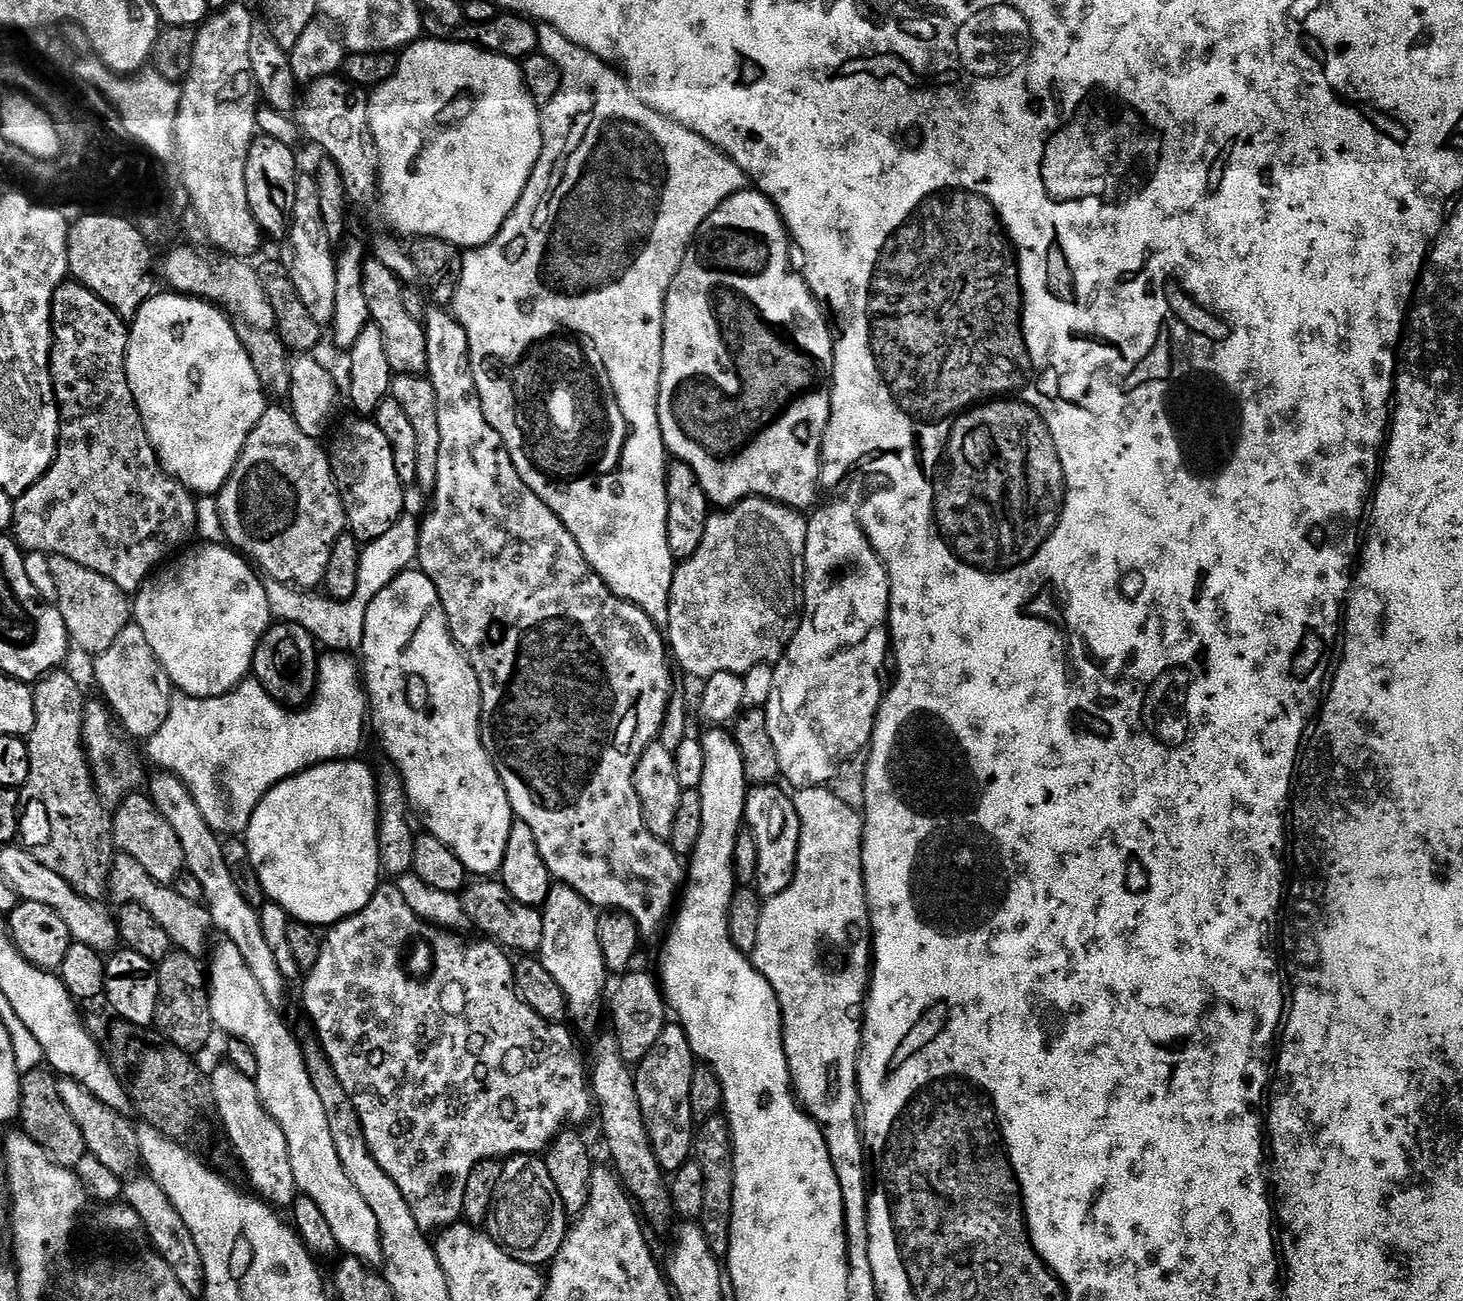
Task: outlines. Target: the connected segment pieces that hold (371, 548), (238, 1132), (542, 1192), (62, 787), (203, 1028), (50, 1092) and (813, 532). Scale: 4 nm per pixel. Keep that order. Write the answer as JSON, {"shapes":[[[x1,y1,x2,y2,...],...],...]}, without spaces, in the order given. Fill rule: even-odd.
{"shapes":[[[404,514,397,524,372,543,365,543,360,553,358,590,349,600,330,600,327,595,295,586,280,584,269,579,265,583,266,598,272,611,273,621,281,624,302,626,316,639,317,645,333,652,355,653,364,641,364,619,370,602,399,574,411,569,420,550,420,524,410,514]],[[220,1064,210,1072,212,1086,212,1103,215,1115,224,1123,224,1132,252,1183,251,1191,259,1199,275,1206,277,1209,292,1204,298,1197,294,1166,290,1166,290,1154,286,1134,272,1120,272,1115,264,1108,262,1098,256,1089,255,1079,244,1072,239,1072,232,1064]],[[533,1154,505,1159,503,1165,502,1178,492,1195,490,1220,496,1225,490,1228,490,1235,514,1259,533,1266,547,1265,560,1248,560,1240,552,1229,552,1223,555,1222,556,1215,561,1215,562,1212,554,1178,550,1178,548,1161],[544,1240,552,1241,544,1244]],[[57,670,48,673,34,688,34,714,36,715,36,721,34,722,34,730,26,737,28,749,30,750,30,778,22,789,22,811,20,814,18,840,24,851,28,852,34,858,38,858,38,862,42,862,42,866,46,866,46,870,54,870,54,874,58,874,58,878,66,878,66,882,70,882,70,886,74,886,74,890,88,900,99,901,101,899,100,895,103,892,105,895,109,891,112,878,112,861,114,859,112,822,109,809,106,807,104,801,101,800,98,793,96,793,96,783,92,781,92,770,88,766,88,756,84,752,84,706,86,697,80,693,80,688,76,685,75,678,70,673,64,671]],[[179,950,171,951,157,965,159,976,159,1000,155,1016,155,1027,160,1028,169,1043,184,1052,197,1054,204,1049,215,1033,216,1027,210,1010,206,987,206,974,199,966,199,959]],[[41,1066,29,1072,23,1073,20,1081,20,1114,19,1123,22,1131,31,1140,38,1142,46,1154,55,1164,61,1164,63,1168,79,1169,79,1164,86,1160,88,1147,86,1138,82,1138,82,1130,78,1130,78,1122,74,1120,74,1114,66,1108,66,1102,62,1102,62,1094,58,1094,58,1079,47,1067]],[[828,504,819,508,811,513,813,516,807,517,800,625,783,656,775,661,774,684,766,705,770,742,776,751,780,776,788,779,796,790,827,785,848,756,863,753,871,745,876,715,886,691,886,684,880,681,880,671,884,668,884,659,890,656,885,607,888,572,884,563,866,538,853,505]]]}

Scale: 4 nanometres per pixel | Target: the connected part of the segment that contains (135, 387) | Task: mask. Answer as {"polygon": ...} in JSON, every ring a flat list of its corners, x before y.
{"polygon":[[164,290,161,296,160,294,161,292,153,294,141,306,136,316,130,320,128,357,126,358,126,374,130,382,130,390,136,399,136,405,140,411,140,417,144,420,144,426,148,430,148,437,152,440,161,461,166,465,167,471,193,494,216,494,230,478,230,474,254,430,254,426,258,426,258,422,262,418,266,407,263,384,265,381,262,379,261,369,253,362,247,349,244,348,237,325,232,325,227,320,229,317,217,305,209,304,206,300,198,300,195,296,181,296,171,290]]}

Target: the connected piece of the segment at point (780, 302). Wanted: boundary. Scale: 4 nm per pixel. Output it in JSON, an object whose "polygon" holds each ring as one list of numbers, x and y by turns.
{"polygon":[[755,190,734,194,726,202,722,202,722,206,718,206,718,210,714,210,710,218,706,218,706,222,702,222,702,226,696,231,692,244,682,258,682,266,668,288,668,297,664,299,662,378,660,394,654,404,656,417,660,423,667,455,694,470,709,505,720,510,731,508,733,504,750,496,760,496,763,500,772,500,775,504,784,504,787,508,797,510,808,507,811,509,817,503,815,500,820,488,820,451,824,445,824,435,832,409,834,340,830,335,825,309,808,288,808,281,799,271,792,272,792,264,788,261,788,244,790,248,788,229,780,219,780,212,767,196]]}

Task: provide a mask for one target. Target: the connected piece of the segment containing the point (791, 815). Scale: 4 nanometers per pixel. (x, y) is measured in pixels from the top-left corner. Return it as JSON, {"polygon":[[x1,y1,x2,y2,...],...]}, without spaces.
{"polygon":[[762,784,747,789,745,798,744,821,747,831,752,831,752,840,756,843,756,892,760,898,777,896,790,886,790,882,796,873,796,855,800,845,800,823,796,813,796,802,791,795,780,789,776,784]]}

